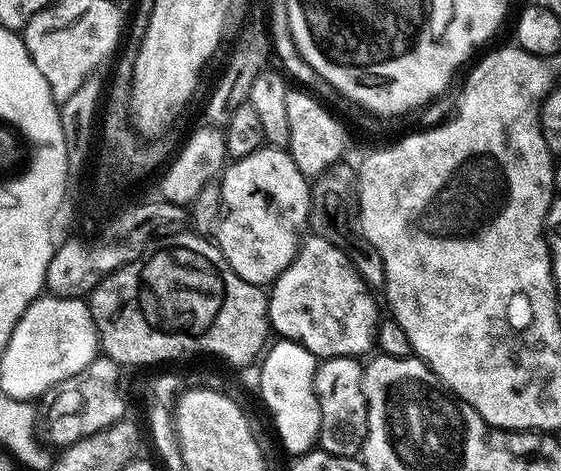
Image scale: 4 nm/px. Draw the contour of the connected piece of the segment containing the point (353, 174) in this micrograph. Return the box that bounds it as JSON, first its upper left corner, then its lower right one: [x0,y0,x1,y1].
[308,163,384,291]

